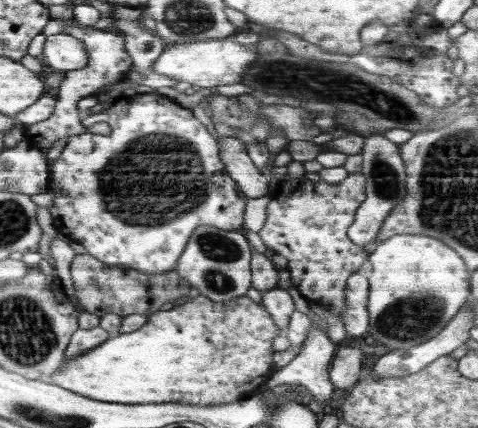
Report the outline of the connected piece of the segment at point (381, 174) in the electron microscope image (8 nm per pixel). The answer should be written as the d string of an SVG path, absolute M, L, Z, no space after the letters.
M373 131L365 138L365 145L360 155L363 160L360 172L365 179L365 199L356 210L355 219L347 229L347 236L358 247L367 247L372 246L370 243L374 243L374 239L378 237L378 231L386 221L386 217L389 217L390 211L405 199L407 175L399 146L388 142L384 133L380 131Z

